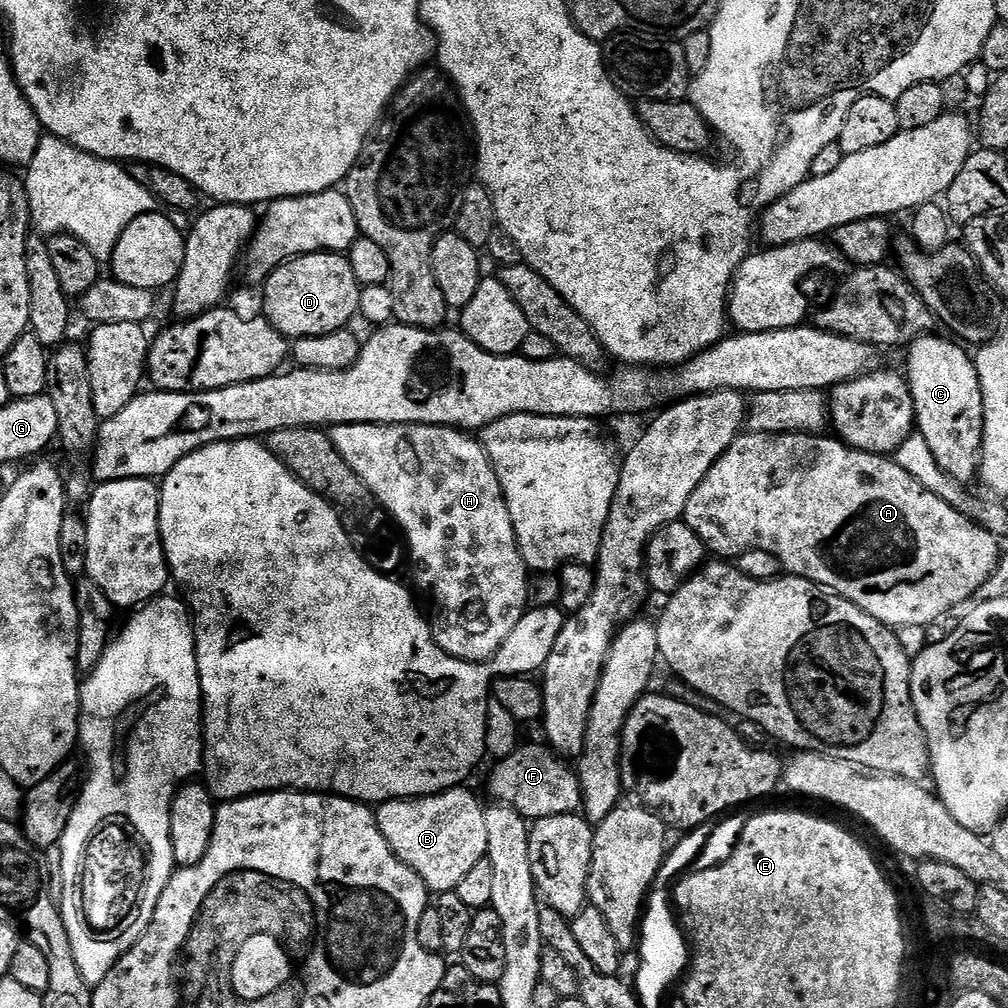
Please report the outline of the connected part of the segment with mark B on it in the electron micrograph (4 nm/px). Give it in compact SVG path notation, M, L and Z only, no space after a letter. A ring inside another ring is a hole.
M457 786L448 788L445 792L439 792L437 796L421 796L411 800L388 800L385 804L381 804L375 809L376 821L382 830L382 834L386 838L386 842L392 847L393 854L395 854L403 864L410 866L410 870L414 870L414 874L418 874L422 878L425 889L432 891L433 888L434 891L440 892L439 894L451 893L478 867L481 861L485 859L485 852L487 850L486 825L483 821L485 809L482 805L480 806L479 798L476 797L474 793L467 792L466 789L467 787Z

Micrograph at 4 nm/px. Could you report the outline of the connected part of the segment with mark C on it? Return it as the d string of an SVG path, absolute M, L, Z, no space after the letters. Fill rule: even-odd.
M936 335L919 336L906 352L906 379L916 411L915 427L930 446L933 460L946 474L963 482L975 481L983 442L979 378L973 357L967 356L959 343Z

